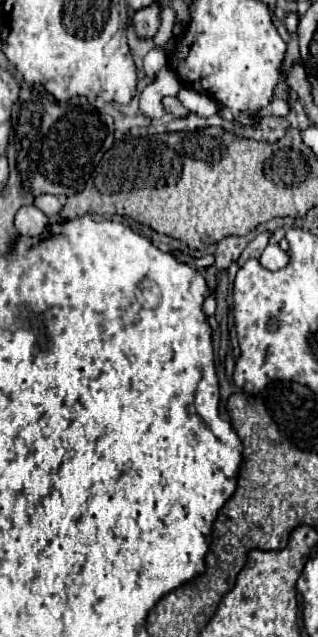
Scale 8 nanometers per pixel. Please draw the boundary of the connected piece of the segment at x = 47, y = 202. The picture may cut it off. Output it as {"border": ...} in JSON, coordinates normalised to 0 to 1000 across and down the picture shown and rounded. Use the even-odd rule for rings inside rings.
{"border":[[[116,306],[110,309],[110,316],[104,316],[104,322],[116,325],[116,328],[129,328],[148,341],[154,341],[154,350],[179,350],[179,347],[192,347],[186,341],[179,341],[179,334],[186,334],[186,328],[192,328],[192,319],[186,319],[186,312],[173,309],[173,306]]]}

